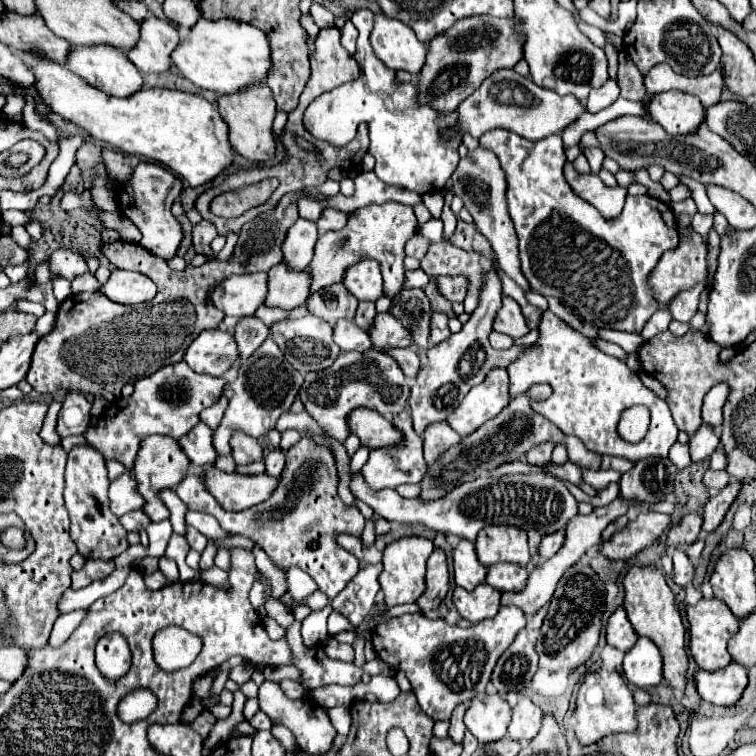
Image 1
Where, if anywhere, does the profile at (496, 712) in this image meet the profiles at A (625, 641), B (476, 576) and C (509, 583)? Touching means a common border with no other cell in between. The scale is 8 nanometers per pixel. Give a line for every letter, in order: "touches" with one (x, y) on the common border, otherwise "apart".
A: apart
B: apart
C: apart

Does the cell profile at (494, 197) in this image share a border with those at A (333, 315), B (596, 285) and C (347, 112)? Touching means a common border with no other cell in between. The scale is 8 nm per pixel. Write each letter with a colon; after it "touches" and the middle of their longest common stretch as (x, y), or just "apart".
A: apart
B: touches (508, 213)
C: touches (453, 173)

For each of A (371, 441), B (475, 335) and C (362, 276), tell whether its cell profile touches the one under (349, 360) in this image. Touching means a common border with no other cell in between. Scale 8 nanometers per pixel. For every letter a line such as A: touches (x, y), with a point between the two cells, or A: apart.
A: touches (364, 407)
B: touches (408, 396)
C: apart

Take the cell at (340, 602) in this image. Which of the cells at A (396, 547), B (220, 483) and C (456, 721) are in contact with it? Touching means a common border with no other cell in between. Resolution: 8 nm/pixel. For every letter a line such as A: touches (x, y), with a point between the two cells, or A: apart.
A: touches (379, 575)
B: apart
C: apart

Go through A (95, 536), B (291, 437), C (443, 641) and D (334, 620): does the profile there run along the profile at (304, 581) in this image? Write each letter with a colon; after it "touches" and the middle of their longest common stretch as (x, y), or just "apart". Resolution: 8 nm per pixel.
A: apart
B: apart
C: apart
D: apart

